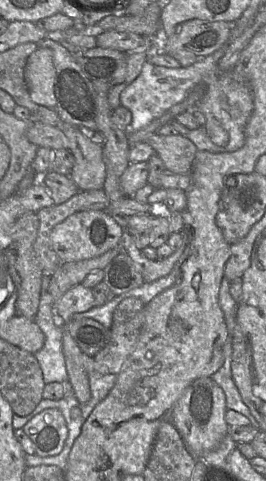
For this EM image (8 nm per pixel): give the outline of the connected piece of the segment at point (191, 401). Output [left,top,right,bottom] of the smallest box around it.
[169,377,228,458]

